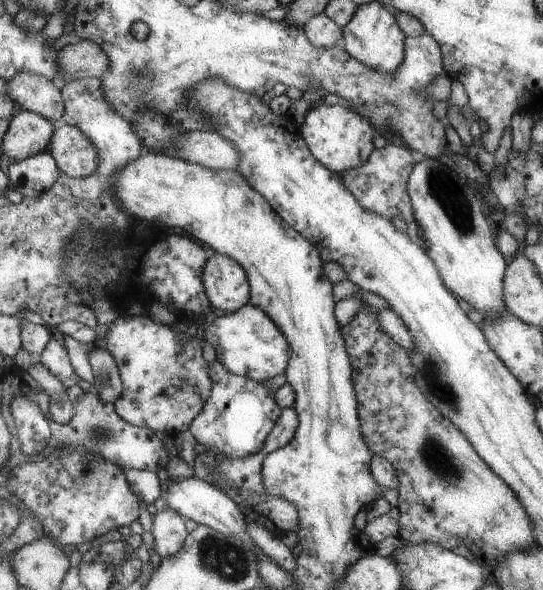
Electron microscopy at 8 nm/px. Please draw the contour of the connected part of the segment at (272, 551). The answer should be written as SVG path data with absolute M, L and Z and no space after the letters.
M256 522L247 523L248 532L252 534L255 544L258 544L258 547L264 550L270 560L276 562L276 566L280 566L290 573L294 572L296 570L296 558L292 554L292 549L288 548L280 538L272 536L264 526L260 526Z

